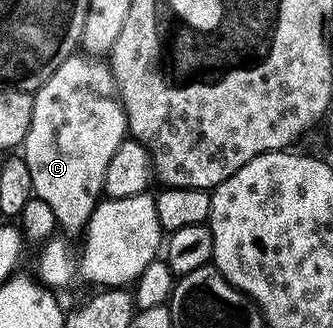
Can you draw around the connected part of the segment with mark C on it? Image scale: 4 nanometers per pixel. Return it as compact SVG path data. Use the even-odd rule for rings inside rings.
M87 52L72 54L60 65L58 72L54 72L54 76L46 80L46 84L34 91L32 99L34 116L30 116L30 132L26 132L22 147L26 168L30 168L30 180L34 180L32 193L50 204L57 227L61 231L65 230L65 235L79 235L87 226L94 208L102 201L104 177L110 168L110 160L126 141L128 134L128 118L116 93L111 65Z

